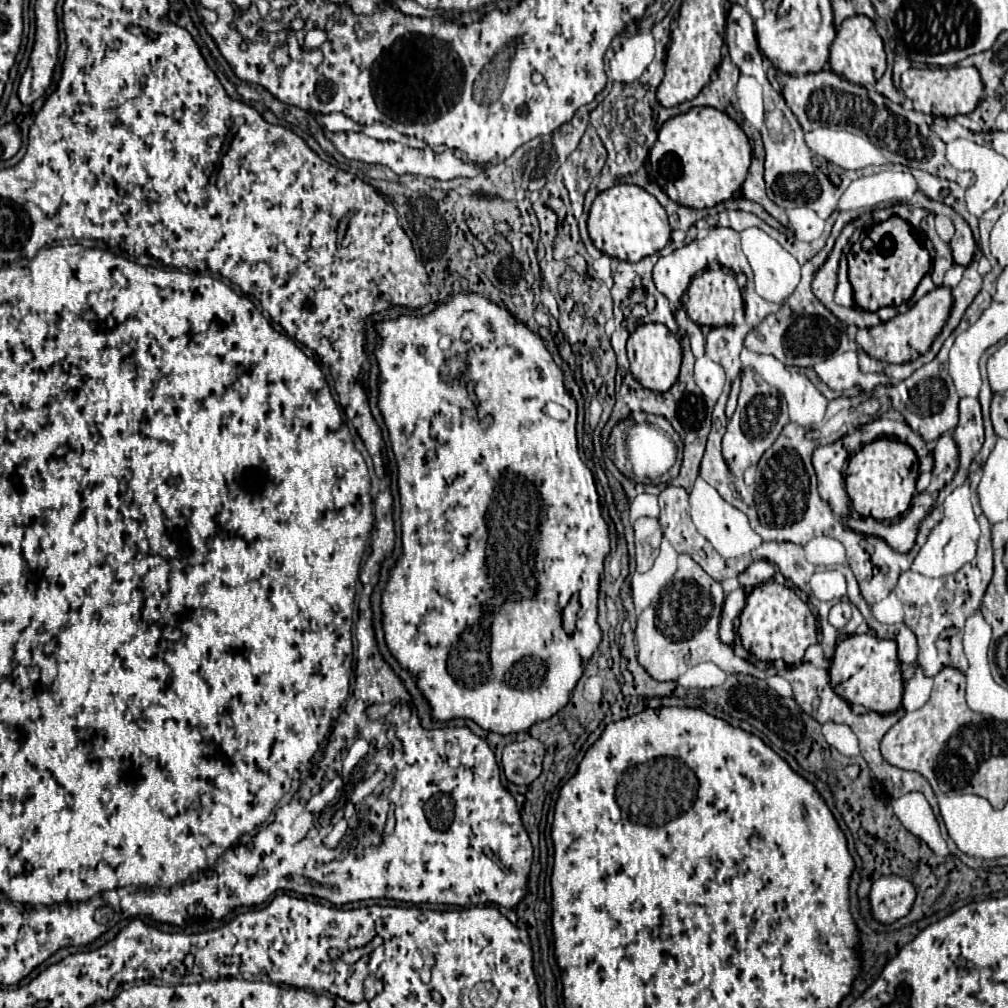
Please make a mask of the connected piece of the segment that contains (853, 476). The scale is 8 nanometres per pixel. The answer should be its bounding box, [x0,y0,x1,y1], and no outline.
[845,438,919,520]

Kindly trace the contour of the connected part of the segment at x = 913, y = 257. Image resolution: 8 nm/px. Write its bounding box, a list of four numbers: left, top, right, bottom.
[847,216,931,312]

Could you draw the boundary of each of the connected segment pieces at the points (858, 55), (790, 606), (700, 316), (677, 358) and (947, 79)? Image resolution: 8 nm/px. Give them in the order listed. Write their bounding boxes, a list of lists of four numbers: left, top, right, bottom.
[[829,16,885,88],[739,580,817,664],[685,270,743,326],[627,324,681,392],[901,66,983,118]]

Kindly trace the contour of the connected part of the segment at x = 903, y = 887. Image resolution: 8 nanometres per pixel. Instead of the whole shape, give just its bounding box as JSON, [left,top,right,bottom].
[869,876,915,924]

